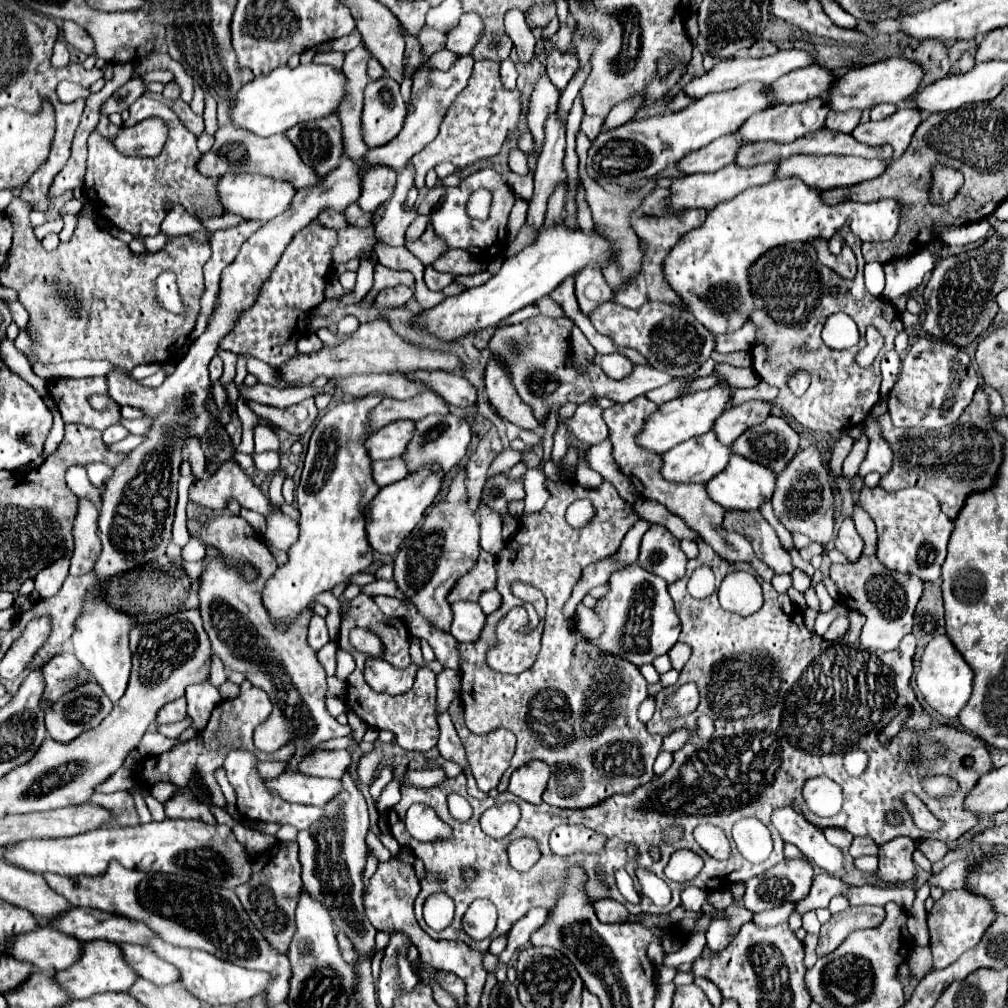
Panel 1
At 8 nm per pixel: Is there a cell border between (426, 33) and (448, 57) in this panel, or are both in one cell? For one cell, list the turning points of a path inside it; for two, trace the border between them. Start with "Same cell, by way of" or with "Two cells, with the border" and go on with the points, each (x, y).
Two cells, with the border (425, 62), (428, 61), (428, 59), (435, 52), (440, 52), (441, 50), (446, 49)

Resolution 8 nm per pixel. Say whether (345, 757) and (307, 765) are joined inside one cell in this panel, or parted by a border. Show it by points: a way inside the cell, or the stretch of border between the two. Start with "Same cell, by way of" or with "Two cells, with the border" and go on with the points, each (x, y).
Same cell, by way of (326, 760)

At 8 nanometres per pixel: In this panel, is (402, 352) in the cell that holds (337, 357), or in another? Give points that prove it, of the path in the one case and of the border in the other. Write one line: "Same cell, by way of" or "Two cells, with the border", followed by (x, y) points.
Same cell, by way of (400, 350)

